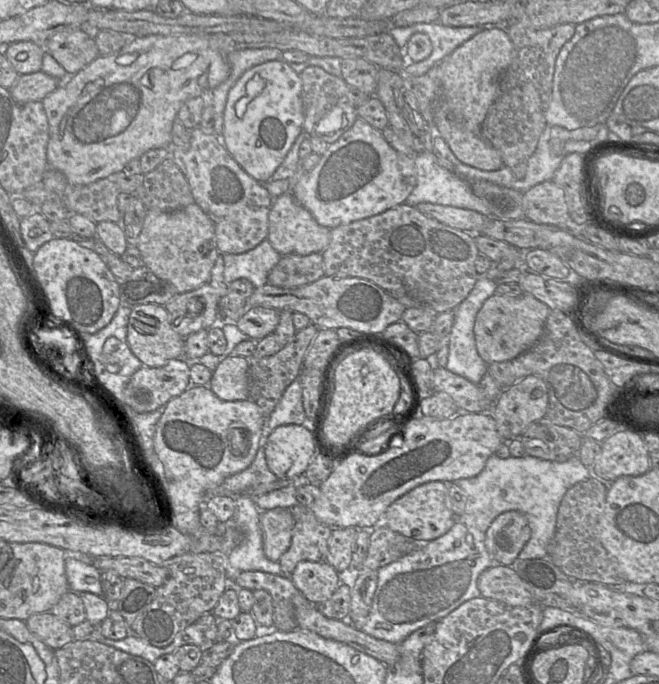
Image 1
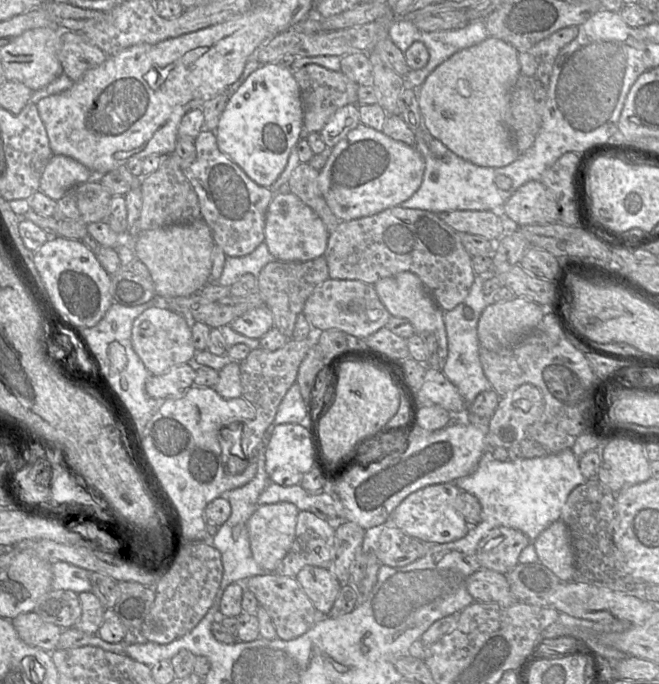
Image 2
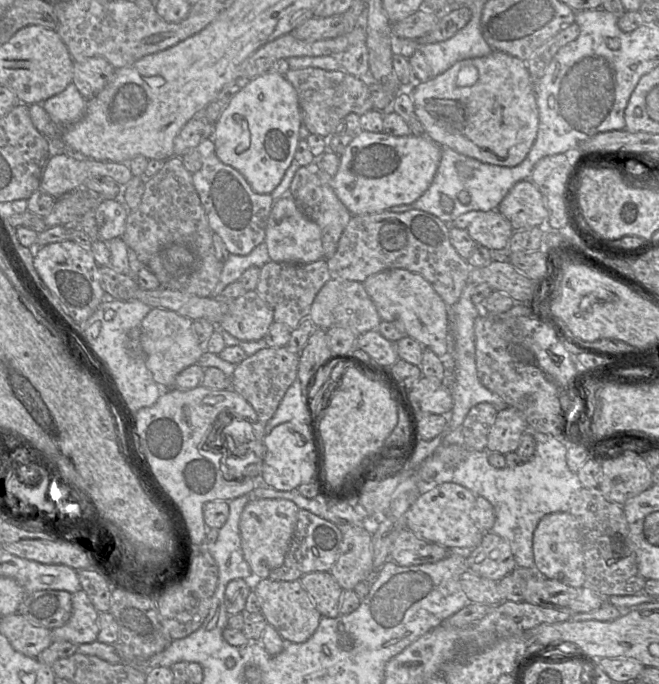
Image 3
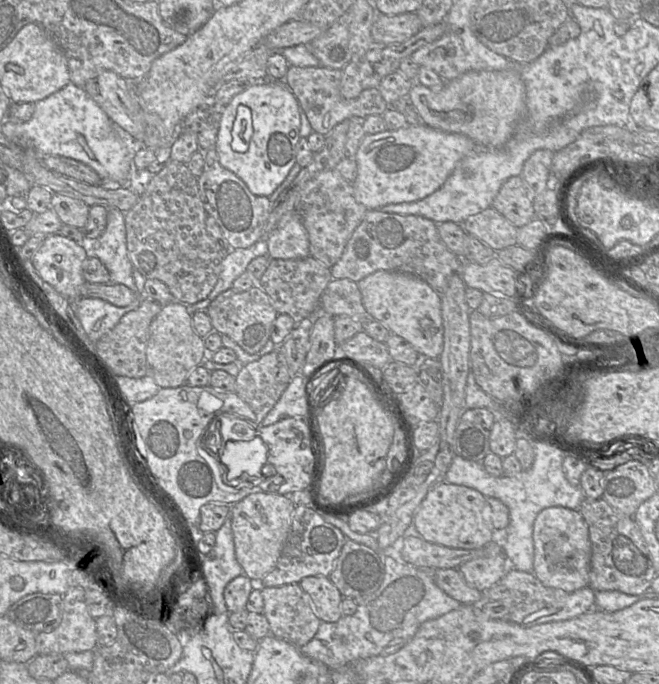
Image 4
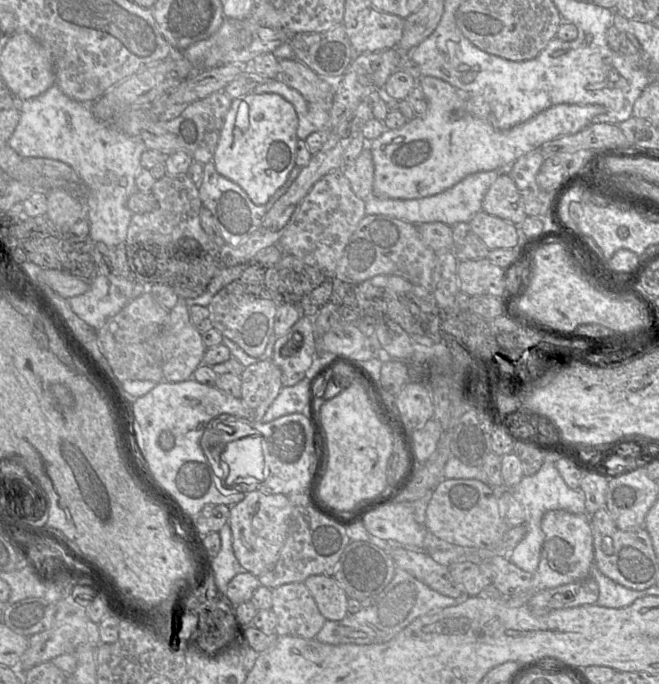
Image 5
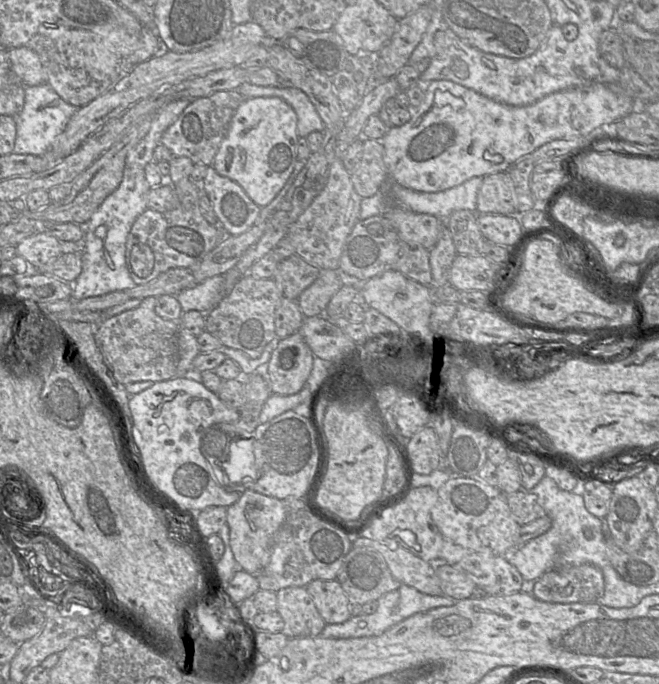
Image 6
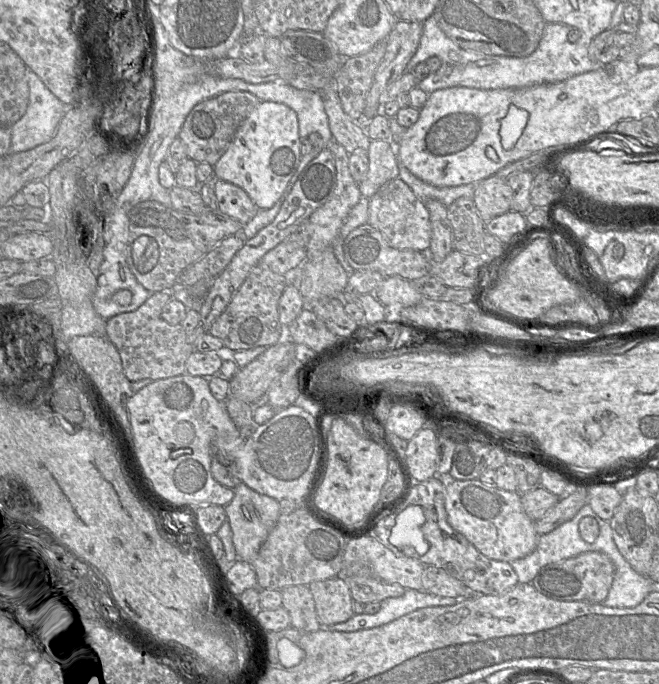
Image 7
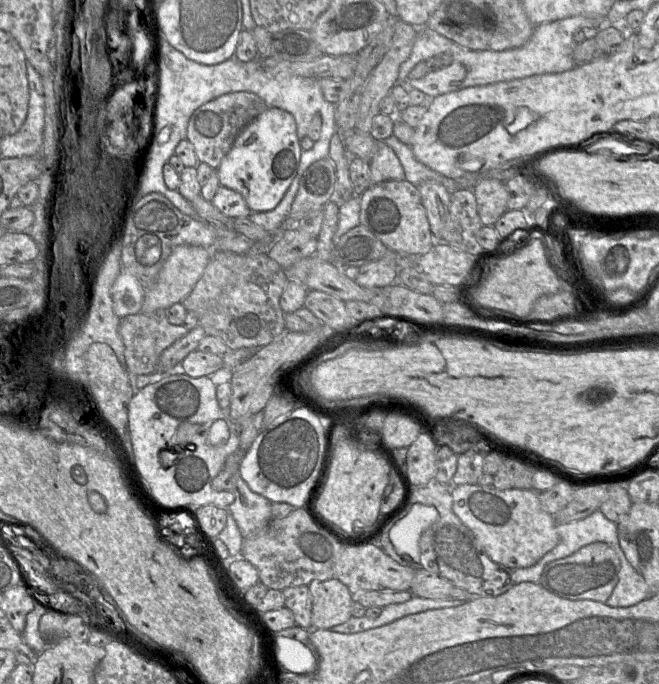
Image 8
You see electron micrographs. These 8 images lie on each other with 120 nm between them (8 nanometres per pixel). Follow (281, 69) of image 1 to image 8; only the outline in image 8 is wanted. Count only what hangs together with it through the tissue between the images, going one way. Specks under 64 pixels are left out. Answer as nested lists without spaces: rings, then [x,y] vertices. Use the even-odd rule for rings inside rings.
[[[268,107],[241,131],[221,161],[217,169],[220,185],[239,192],[252,212],[271,211],[296,177],[301,151],[293,115]]]

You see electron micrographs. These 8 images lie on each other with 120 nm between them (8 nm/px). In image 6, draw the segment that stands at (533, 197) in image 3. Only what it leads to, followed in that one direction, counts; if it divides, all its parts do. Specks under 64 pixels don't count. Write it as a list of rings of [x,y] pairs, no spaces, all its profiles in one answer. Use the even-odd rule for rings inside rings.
[[[499,172],[483,178],[477,193],[476,212],[516,215],[516,198],[508,172]]]

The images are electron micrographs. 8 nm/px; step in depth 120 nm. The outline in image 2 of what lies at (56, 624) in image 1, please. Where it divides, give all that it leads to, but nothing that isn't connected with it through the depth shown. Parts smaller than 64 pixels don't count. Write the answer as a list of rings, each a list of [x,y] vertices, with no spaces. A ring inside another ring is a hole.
[[[34,611],[22,613],[11,622],[23,642],[47,652],[56,649],[63,631],[59,626],[44,621]]]

